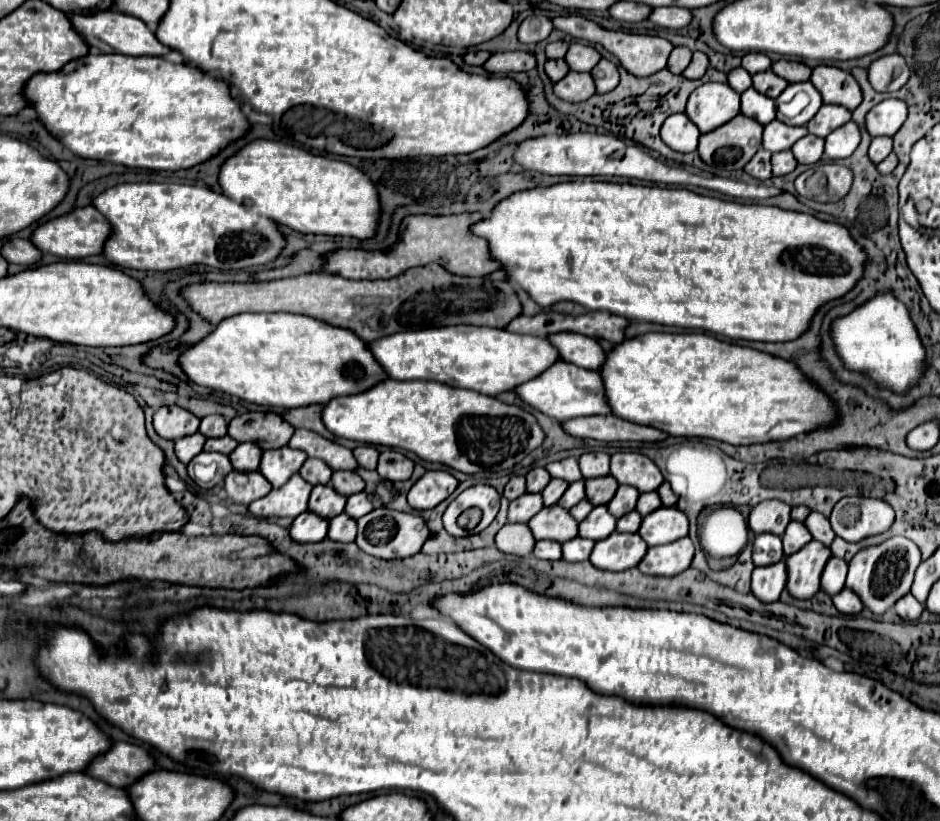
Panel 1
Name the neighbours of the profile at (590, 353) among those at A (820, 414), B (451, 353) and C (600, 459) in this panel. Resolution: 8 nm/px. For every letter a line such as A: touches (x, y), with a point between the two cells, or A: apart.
A: touches (603, 362)
B: touches (555, 347)
C: apart

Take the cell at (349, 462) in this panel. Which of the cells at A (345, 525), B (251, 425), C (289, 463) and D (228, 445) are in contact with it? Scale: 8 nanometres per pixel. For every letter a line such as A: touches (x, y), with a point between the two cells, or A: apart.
A: apart
B: touches (291, 436)
C: touches (299, 449)
D: apart

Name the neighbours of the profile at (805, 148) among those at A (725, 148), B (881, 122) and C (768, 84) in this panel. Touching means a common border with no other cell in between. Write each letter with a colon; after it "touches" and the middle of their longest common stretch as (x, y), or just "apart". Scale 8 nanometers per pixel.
A: apart
B: apart
C: apart

